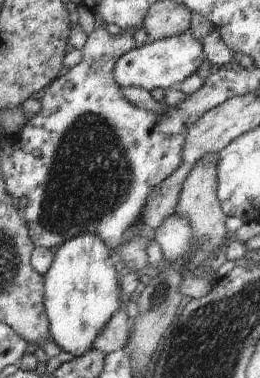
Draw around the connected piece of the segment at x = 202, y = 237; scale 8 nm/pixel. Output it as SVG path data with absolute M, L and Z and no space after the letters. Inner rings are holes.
M204 155L204 158L196 163L193 171L183 184L175 212L175 215L188 221L193 232L194 243L203 251L206 259L211 256L213 250L222 246L225 243L224 238L231 234L225 225L227 216L223 213L223 209L220 208L217 199L217 155Z

